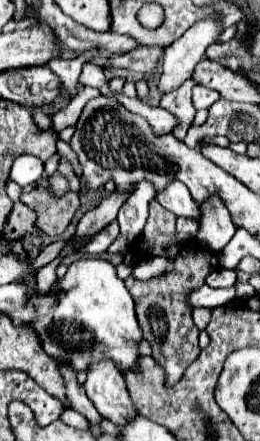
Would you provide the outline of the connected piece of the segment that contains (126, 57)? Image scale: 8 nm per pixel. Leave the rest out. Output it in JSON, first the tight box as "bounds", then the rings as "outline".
{"bounds":[108,46,166,76],"outline":[[[140,46],[134,52],[112,56],[108,60],[108,64],[116,66],[116,68],[128,68],[128,70],[140,72],[144,76],[150,76],[150,74],[156,72],[158,58],[164,54],[164,50],[166,50],[164,46]]]}

